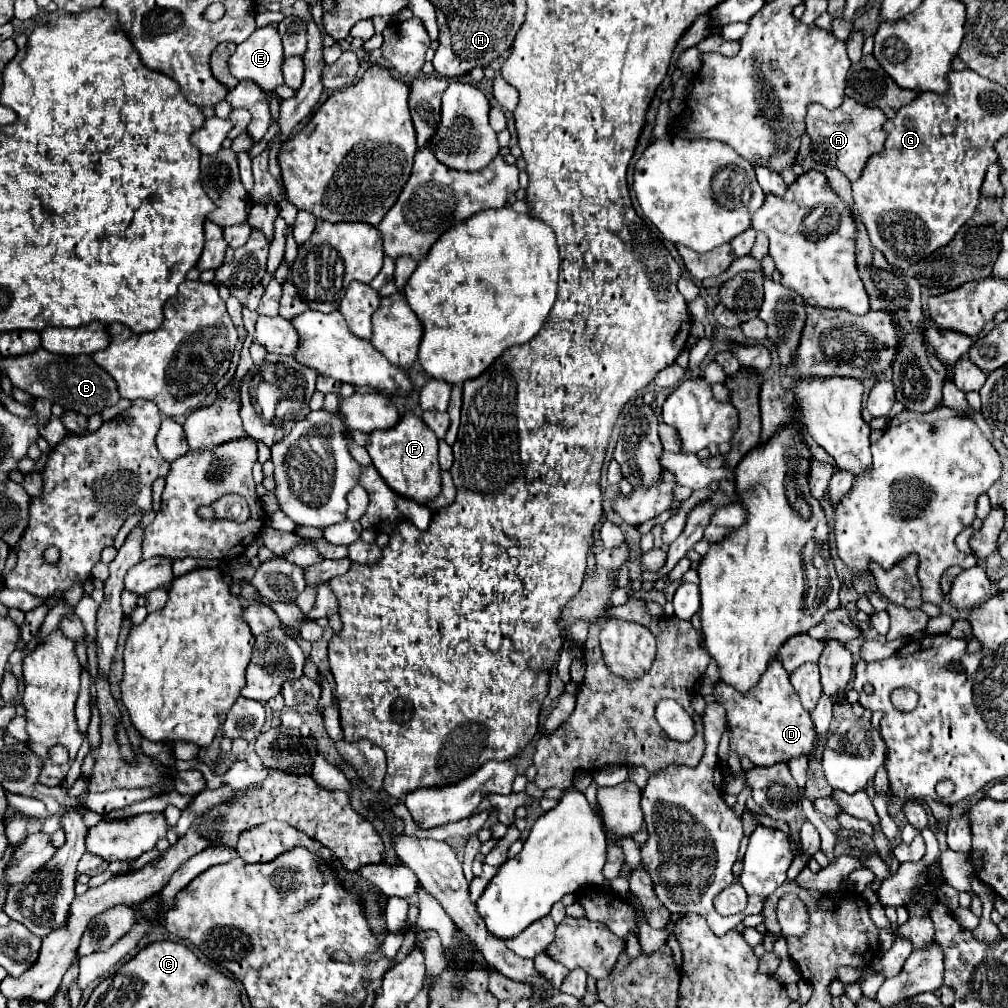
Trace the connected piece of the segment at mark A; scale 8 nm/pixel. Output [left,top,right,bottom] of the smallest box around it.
[805,97,885,181]

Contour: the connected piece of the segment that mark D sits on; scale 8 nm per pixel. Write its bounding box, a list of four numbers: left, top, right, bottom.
[713,659,817,765]

